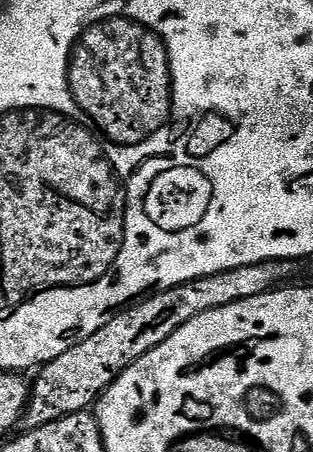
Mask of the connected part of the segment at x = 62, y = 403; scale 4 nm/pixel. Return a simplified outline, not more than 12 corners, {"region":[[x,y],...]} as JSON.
{"region":[[267,260],[157,291],[35,373],[23,427],[89,411],[206,310],[287,285]]}

